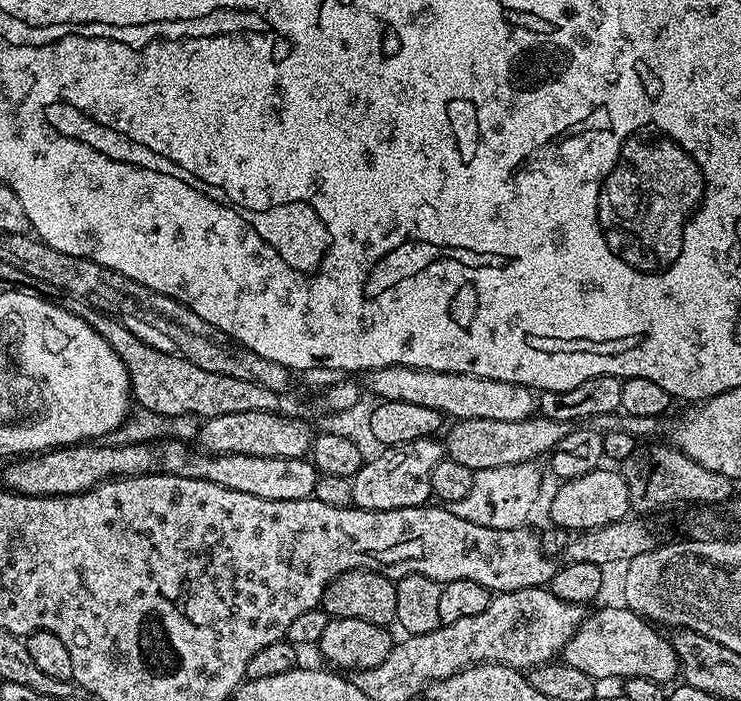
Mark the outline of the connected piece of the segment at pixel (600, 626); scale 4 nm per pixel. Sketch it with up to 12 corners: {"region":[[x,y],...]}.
{"region":[[626,606],[585,615],[563,663],[597,682],[675,681],[671,639]]}

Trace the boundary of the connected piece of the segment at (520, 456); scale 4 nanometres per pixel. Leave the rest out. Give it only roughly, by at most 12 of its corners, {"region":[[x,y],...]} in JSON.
{"region":[[457,420],[442,447],[472,472],[537,461],[573,422]]}

